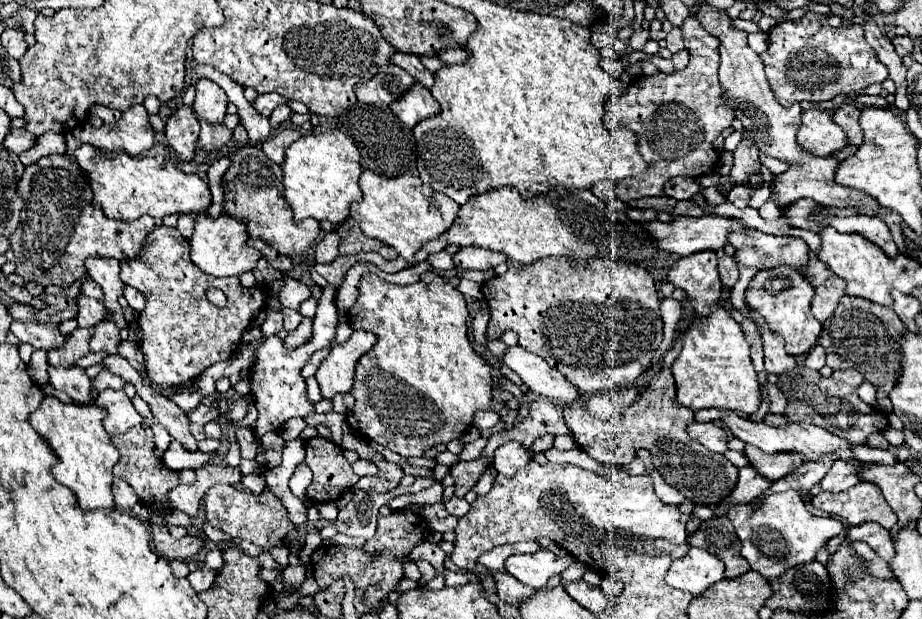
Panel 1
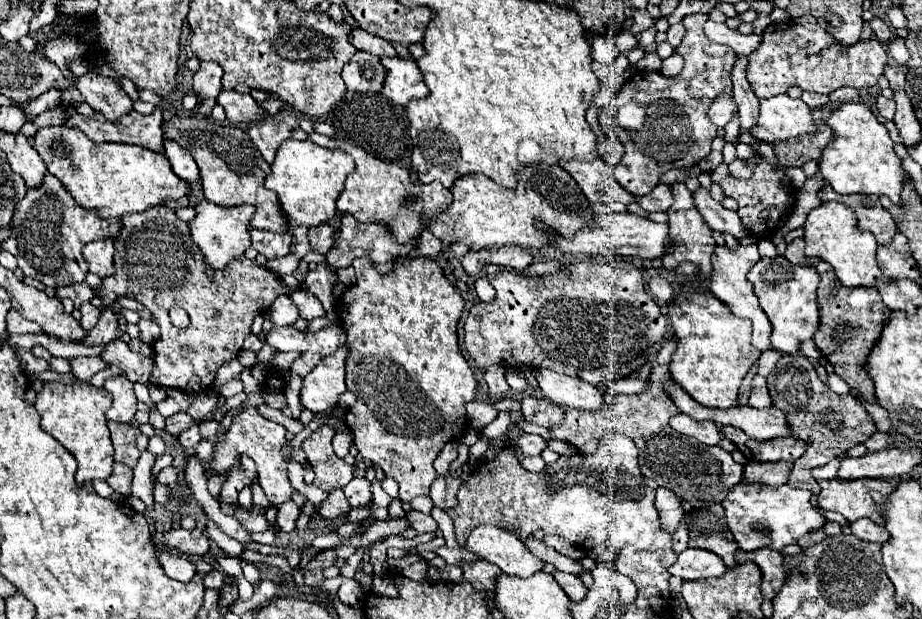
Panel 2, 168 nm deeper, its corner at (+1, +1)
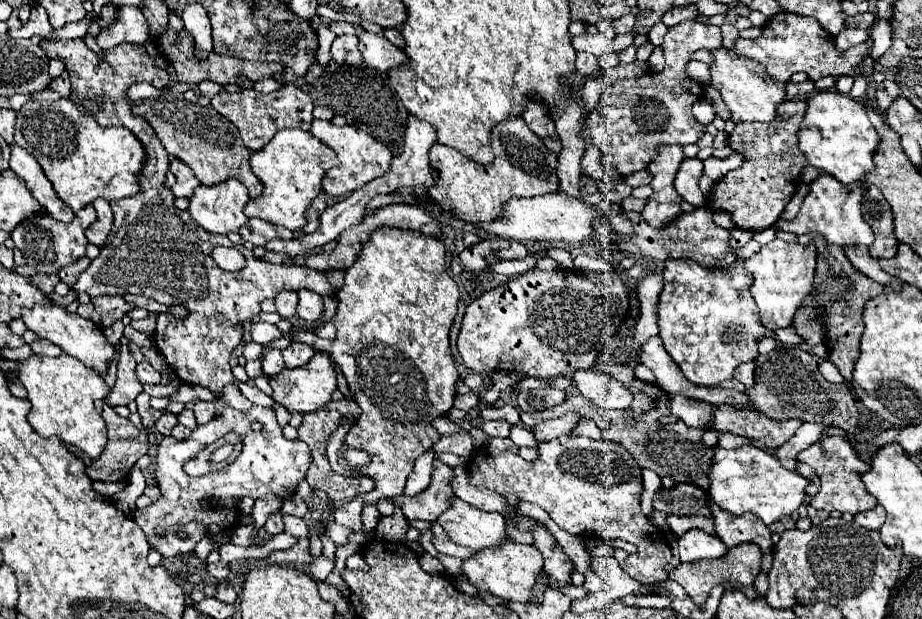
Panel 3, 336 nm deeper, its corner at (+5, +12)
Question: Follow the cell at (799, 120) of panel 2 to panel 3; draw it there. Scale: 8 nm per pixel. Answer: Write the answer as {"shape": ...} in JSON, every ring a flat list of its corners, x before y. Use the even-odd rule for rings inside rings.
{"shape":[[724,46,718,50,712,50,712,56,714,56,714,62,710,66,710,84,720,92,724,104,728,106,728,110,732,114,732,120,734,122,744,122,744,120,772,122,776,118,776,106,780,102,784,102,786,84,770,80,770,76,766,76,766,70,762,68,762,64,758,64,746,56,728,52]]}

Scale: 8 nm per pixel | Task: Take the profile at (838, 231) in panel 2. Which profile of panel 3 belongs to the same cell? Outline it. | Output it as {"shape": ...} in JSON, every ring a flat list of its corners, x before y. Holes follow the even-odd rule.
{"shape":[[820,172,820,176,810,182,810,192,806,194,798,216,790,222,780,220,776,226,780,230,794,232,794,234,806,234,806,232,816,230,830,244,838,244,838,246,846,246,846,244,866,244,866,246,870,246,872,240,874,240,874,234,872,234,870,226,864,222,862,212,860,212,862,196,864,196,864,184,862,182,854,182,854,184,844,186,838,180,834,180,832,176,828,176,826,172]]}

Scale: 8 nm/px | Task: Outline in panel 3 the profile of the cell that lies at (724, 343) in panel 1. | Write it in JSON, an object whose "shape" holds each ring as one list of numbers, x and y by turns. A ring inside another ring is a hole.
{"shape":[[750,240,746,246,738,248,734,252,736,262,726,270,704,268,690,258,668,258,664,262,664,290,662,290,660,302,658,302,660,338,664,342,666,352,680,366,684,376,698,386,718,386,720,382,732,378,734,368,738,364,756,360,756,356,758,356,758,342,756,340,770,336,770,330,766,326,762,326,762,322,760,322,758,308,756,308,754,298,750,294,750,284,754,278,744,268,744,260,748,256,756,254,758,248,760,246,756,240]]}

